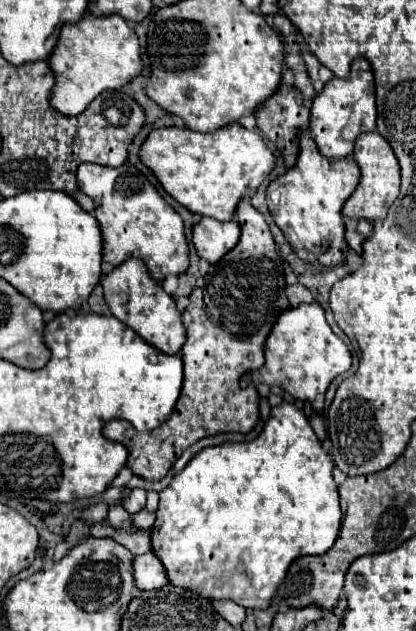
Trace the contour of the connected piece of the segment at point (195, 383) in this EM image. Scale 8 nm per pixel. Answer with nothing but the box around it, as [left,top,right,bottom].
[103,199,289,481]

